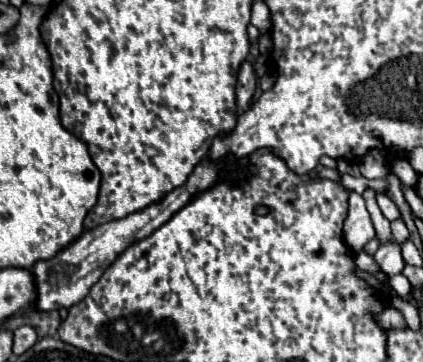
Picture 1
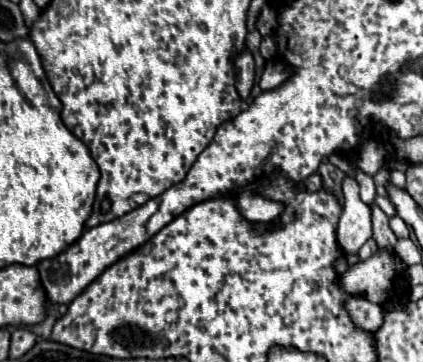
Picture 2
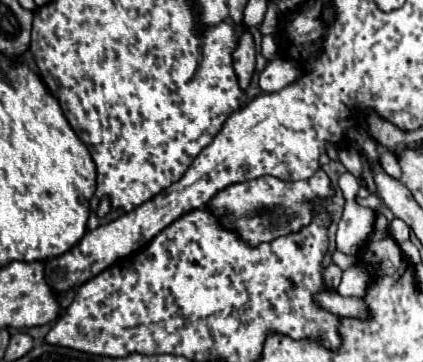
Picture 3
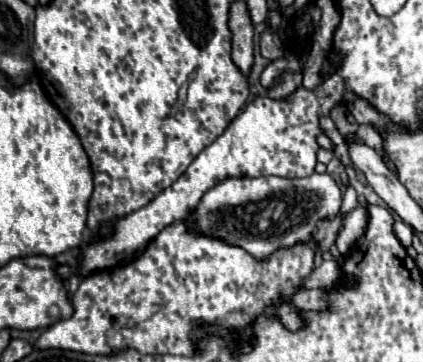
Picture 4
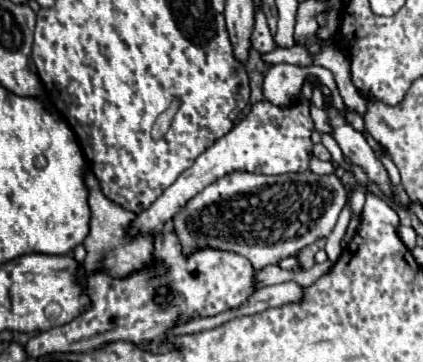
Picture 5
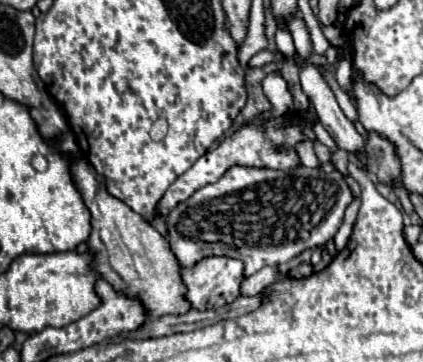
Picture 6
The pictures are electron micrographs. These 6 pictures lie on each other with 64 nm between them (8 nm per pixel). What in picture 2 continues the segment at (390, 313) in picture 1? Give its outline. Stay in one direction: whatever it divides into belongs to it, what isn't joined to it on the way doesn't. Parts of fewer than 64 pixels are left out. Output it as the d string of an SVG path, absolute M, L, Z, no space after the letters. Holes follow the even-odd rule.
M362 296L350 298L346 302L346 310L360 328L366 328L370 332L374 332L376 328L380 328L380 324L384 324L384 308L380 304L364 300Z

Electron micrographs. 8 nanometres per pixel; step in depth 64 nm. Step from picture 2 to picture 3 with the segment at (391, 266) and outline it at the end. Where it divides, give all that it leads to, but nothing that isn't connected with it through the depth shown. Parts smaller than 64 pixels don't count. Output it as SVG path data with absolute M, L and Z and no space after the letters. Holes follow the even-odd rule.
M354 264L342 272L342 282L338 286L338 294L342 296L364 296L364 288L368 288L368 268L364 264Z

